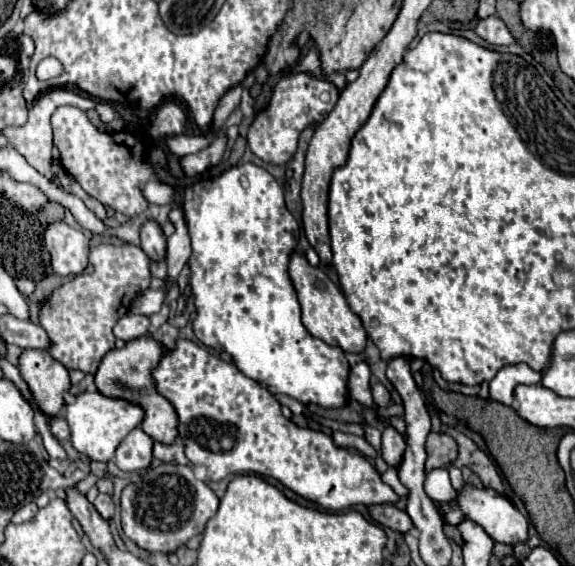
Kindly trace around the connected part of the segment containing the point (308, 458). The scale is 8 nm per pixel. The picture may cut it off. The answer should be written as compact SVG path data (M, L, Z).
M178 339L174 349L164 351L160 363L152 369L152 377L156 383L156 391L166 397L176 409L178 433L184 441L186 457L194 465L206 463L206 481L220 481L226 475L238 473L272 477L296 495L330 511L342 511L360 503L380 505L398 501L398 495L392 491L392 487L388 487L380 479L378 471L362 455L336 447L332 439L322 431L296 427L282 415L278 399L266 387L242 375L234 363L220 359L206 347L200 347L198 343L192 343L188 339Z

